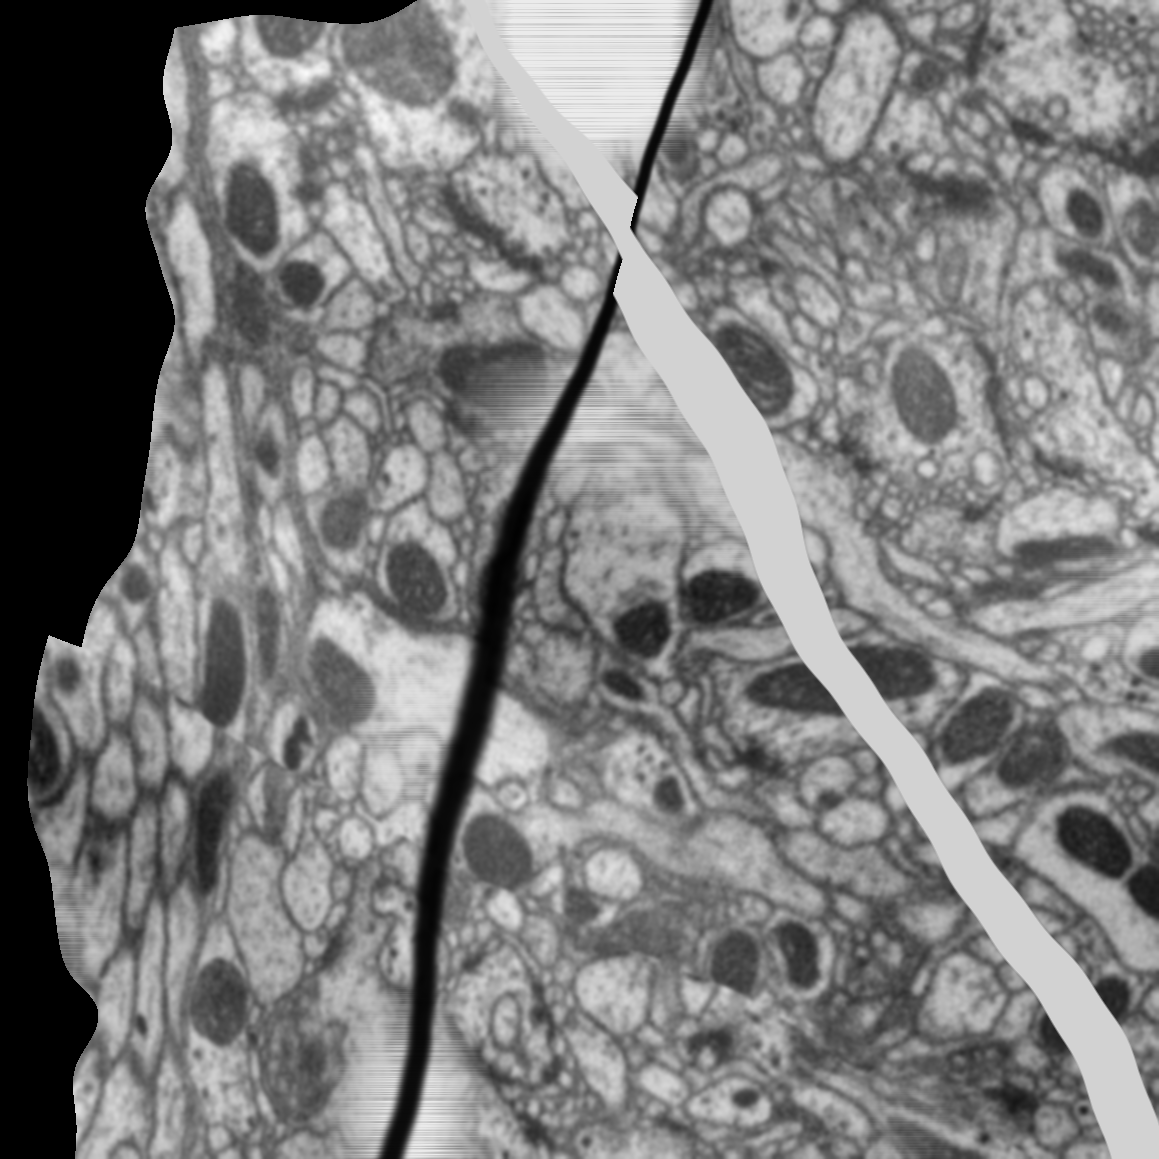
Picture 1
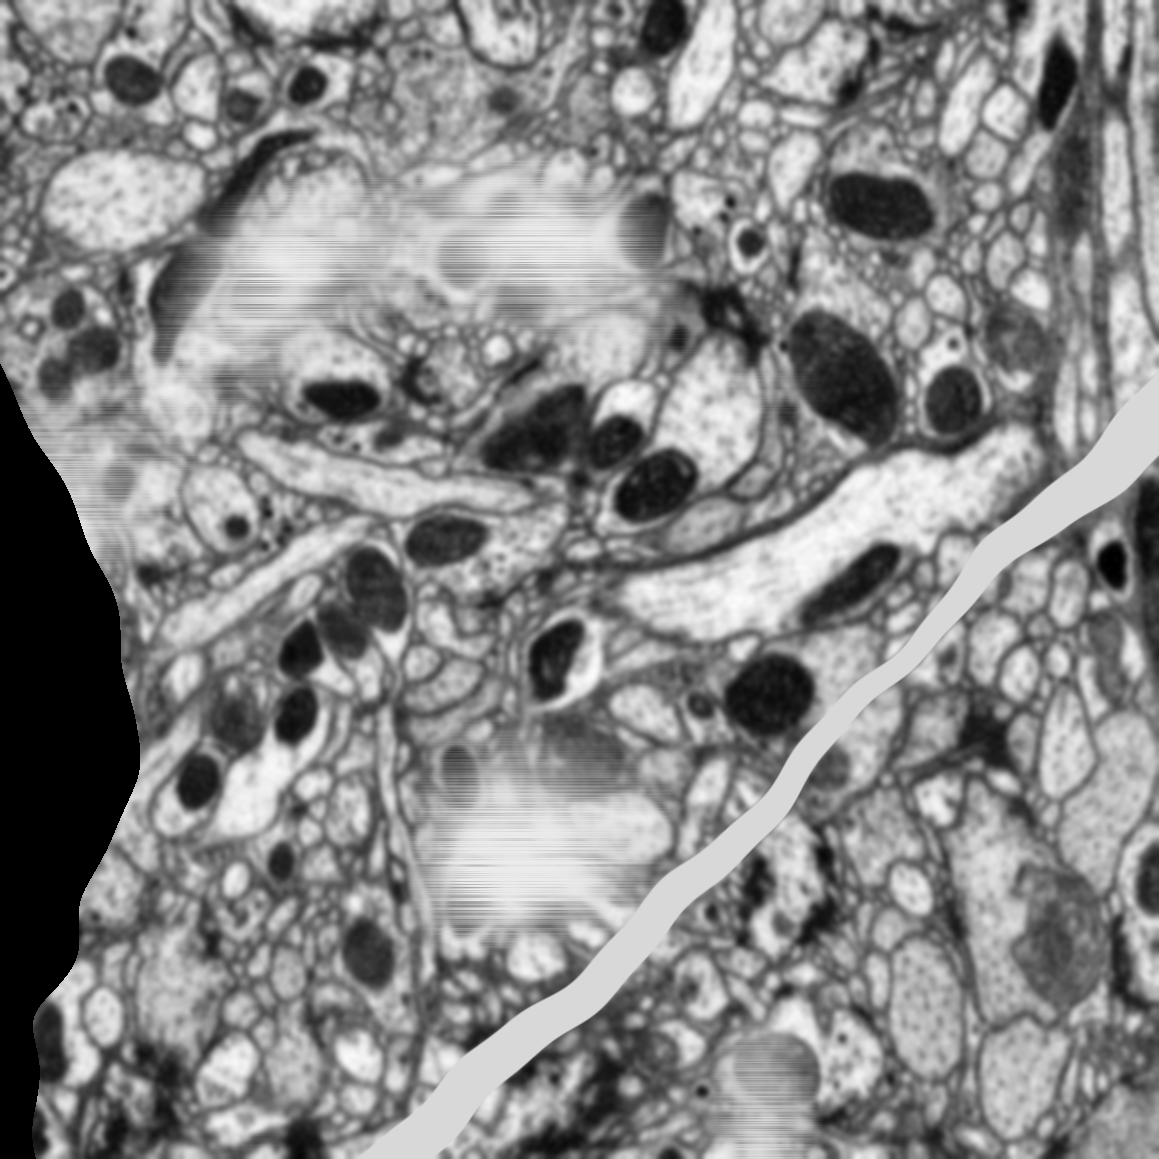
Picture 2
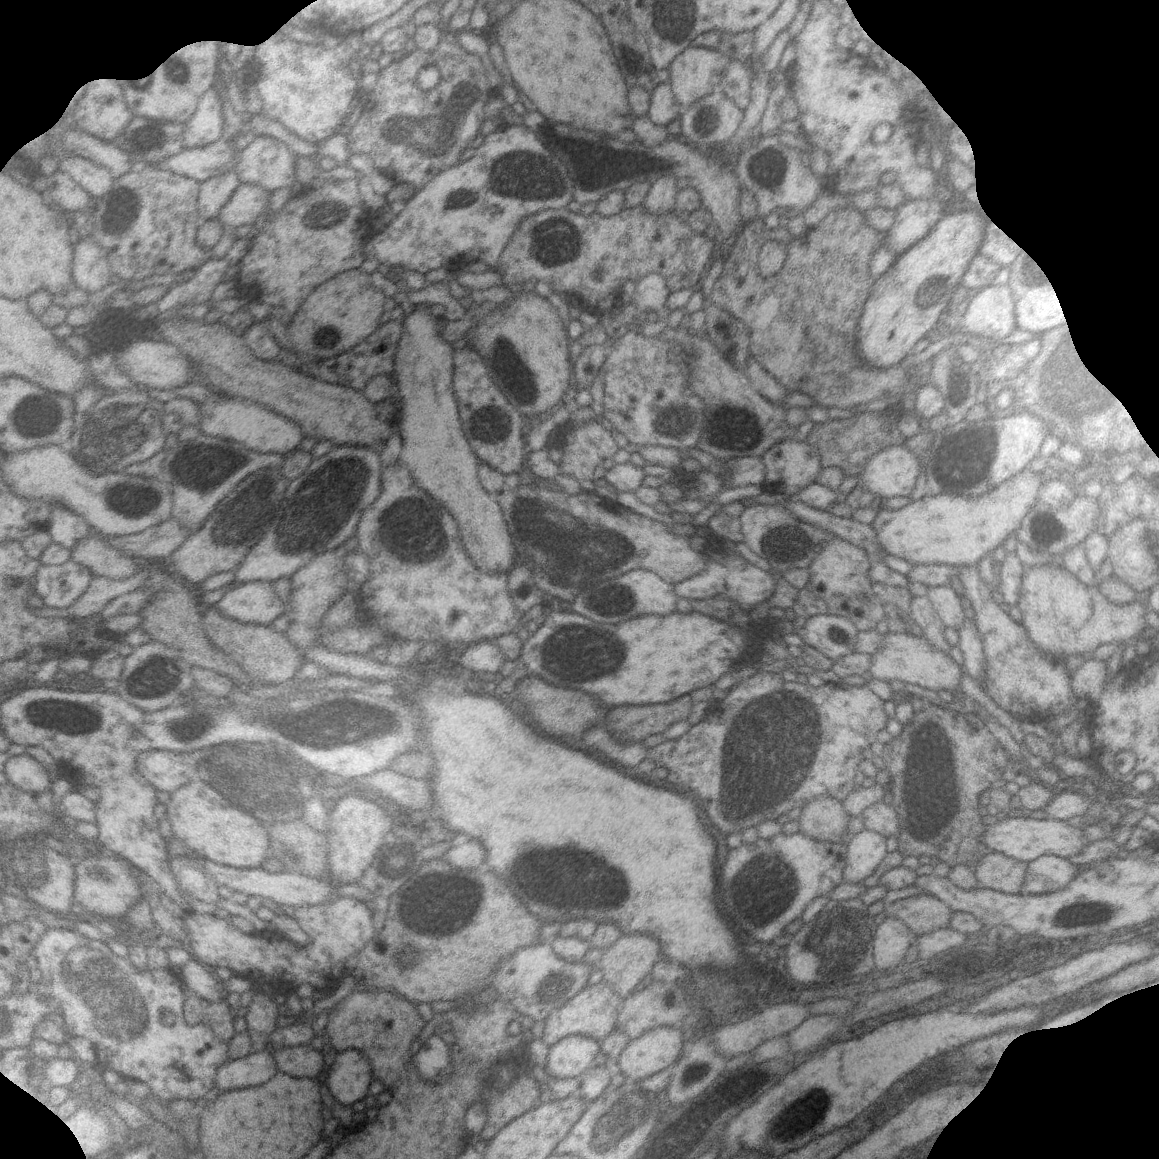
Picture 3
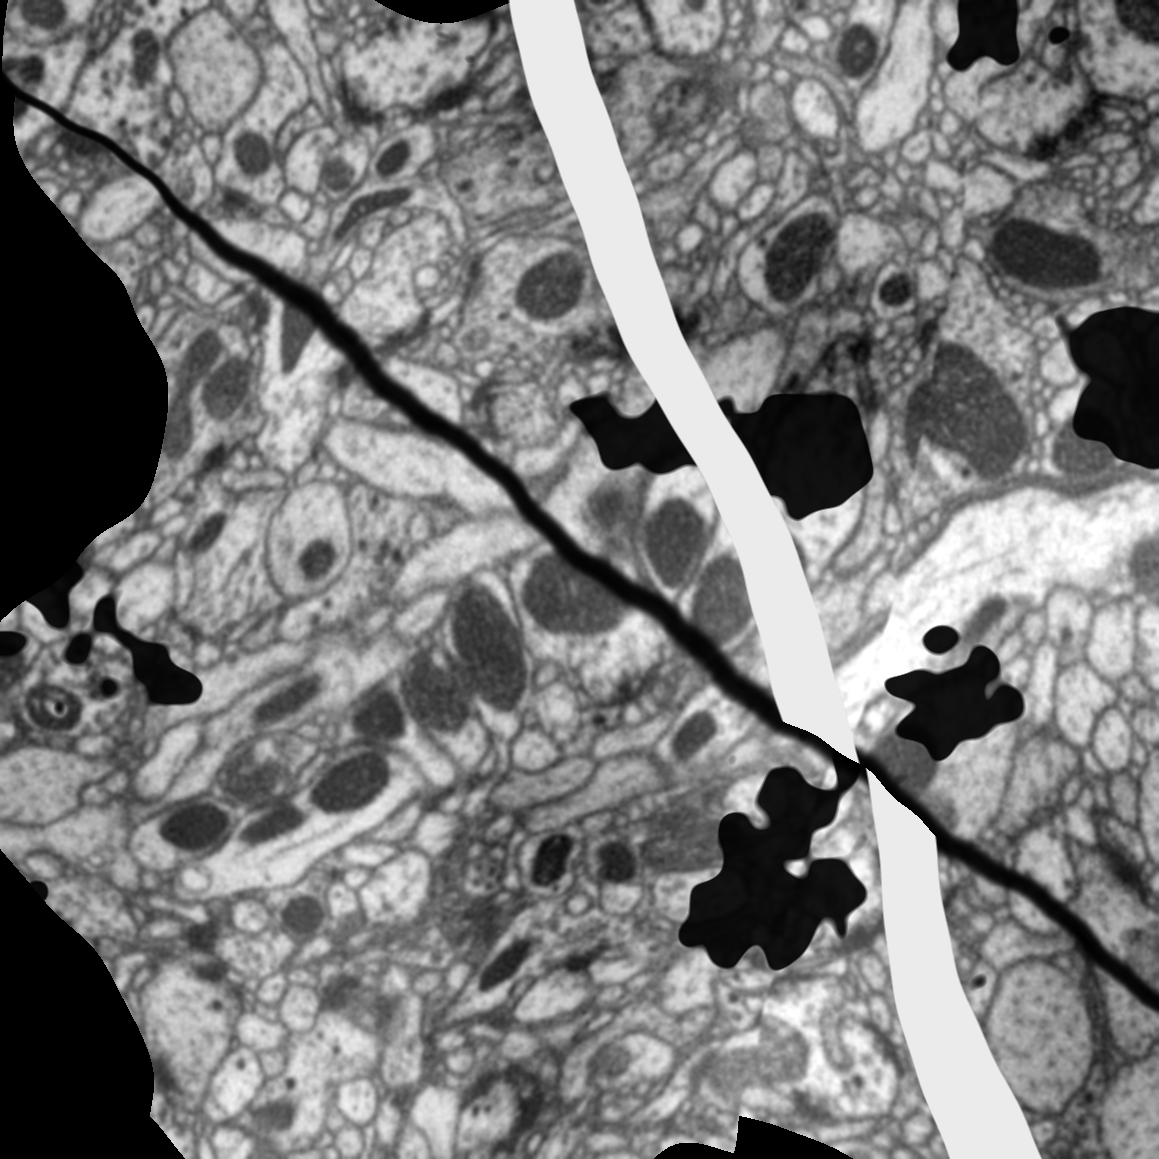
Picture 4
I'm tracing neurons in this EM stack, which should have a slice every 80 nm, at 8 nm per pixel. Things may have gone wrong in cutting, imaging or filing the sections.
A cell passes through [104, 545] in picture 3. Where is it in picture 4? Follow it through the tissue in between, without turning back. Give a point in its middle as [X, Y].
[438, 832]

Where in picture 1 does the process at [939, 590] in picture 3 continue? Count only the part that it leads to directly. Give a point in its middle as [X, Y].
[579, 284]

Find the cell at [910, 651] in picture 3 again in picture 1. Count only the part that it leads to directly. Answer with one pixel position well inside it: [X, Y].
[551, 315]

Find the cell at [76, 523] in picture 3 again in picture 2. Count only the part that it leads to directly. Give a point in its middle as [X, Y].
[318, 781]

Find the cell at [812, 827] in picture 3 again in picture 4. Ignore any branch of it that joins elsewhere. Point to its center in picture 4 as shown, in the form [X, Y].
[1059, 366]

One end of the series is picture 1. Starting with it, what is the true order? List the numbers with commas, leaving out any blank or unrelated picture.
1, 4, 2, 3

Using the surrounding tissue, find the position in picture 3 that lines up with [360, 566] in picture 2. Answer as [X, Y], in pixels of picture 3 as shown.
[342, 473]

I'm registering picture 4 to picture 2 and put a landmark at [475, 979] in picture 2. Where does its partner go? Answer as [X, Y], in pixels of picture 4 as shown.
[482, 1028]

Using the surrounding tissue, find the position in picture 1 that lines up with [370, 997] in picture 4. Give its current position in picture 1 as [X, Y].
[973, 1110]

